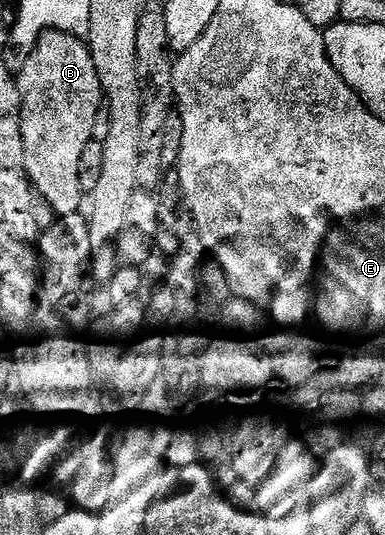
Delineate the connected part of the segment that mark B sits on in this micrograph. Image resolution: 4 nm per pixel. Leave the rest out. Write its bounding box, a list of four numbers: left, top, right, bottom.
[17,30,105,217]

